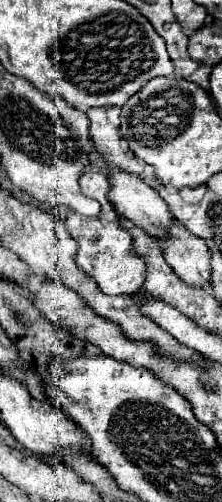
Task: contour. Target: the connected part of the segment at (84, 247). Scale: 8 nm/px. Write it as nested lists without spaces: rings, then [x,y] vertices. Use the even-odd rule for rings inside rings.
[[[87,171],[79,179],[81,191],[87,197],[93,197],[101,203],[99,217],[85,217],[79,213],[69,213],[65,219],[61,219],[63,227],[71,233],[71,237],[77,241],[77,265],[91,275],[99,289],[107,295],[121,295],[121,293],[137,293],[137,289],[143,289],[145,285],[145,263],[141,255],[133,249],[133,237],[129,229],[125,229],[119,221],[119,215],[115,211],[115,205],[109,201],[109,177],[105,173]]]

